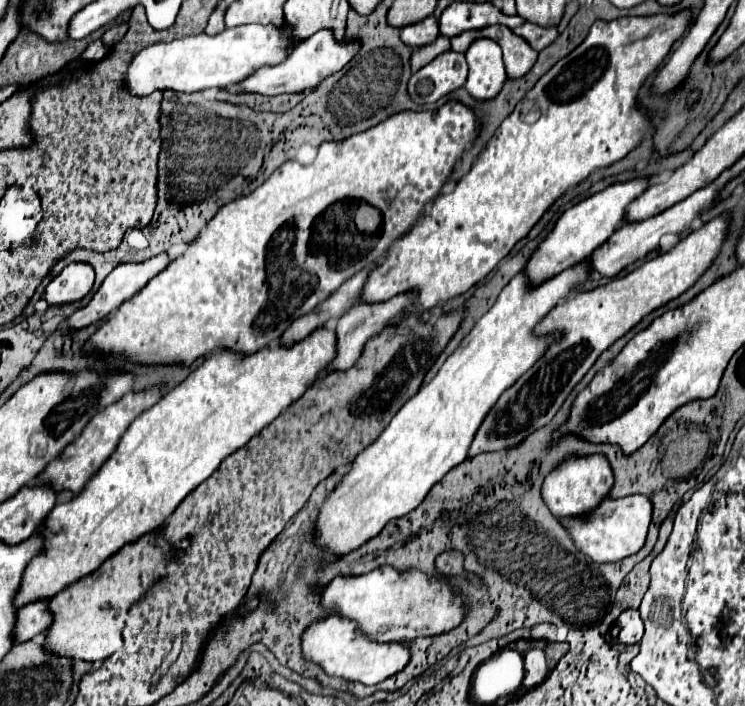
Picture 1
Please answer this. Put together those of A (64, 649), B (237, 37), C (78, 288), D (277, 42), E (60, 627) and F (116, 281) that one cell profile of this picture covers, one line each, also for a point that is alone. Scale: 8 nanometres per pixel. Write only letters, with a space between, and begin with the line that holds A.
A E
B D
C
F

